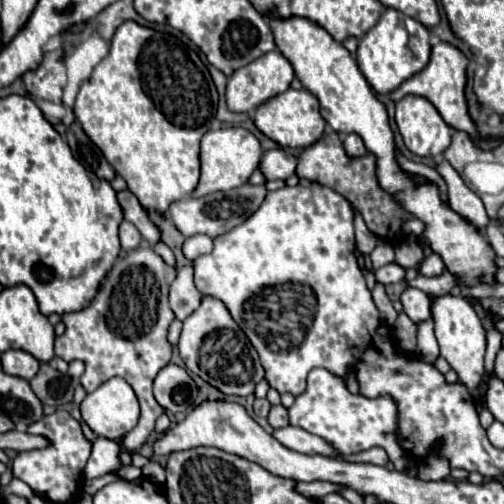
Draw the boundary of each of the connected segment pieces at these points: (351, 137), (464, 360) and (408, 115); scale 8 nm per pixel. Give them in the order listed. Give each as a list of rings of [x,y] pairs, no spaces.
[[[348,134],[344,138],[344,148],[346,148],[348,156],[364,156],[366,154],[366,146],[358,134]]]
[[[446,294],[436,298],[432,306],[432,318],[434,318],[434,332],[438,338],[440,354],[458,372],[460,382],[470,392],[476,392],[476,386],[482,382],[484,376],[484,352],[486,352],[486,330],[482,326],[480,316],[462,296]]]
[[[404,96],[398,100],[394,120],[412,154],[440,156],[450,146],[452,128],[444,124],[438,110],[422,96]]]

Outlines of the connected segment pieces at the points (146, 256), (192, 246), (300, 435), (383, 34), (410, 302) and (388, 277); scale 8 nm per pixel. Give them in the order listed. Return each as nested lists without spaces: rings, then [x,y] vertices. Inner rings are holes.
[[[134,248],[120,258],[96,298],[82,312],[70,312],[62,316],[66,332],[56,336],[54,354],[66,362],[82,360],[86,372],[80,382],[86,392],[96,390],[102,382],[120,376],[136,392],[142,408],[138,426],[122,438],[122,452],[132,454],[142,448],[154,430],[154,422],[164,414],[164,408],[152,394],[152,382],[156,374],[170,362],[172,346],[166,340],[168,326],[174,320],[174,312],[168,306],[168,288],[176,278],[176,268],[168,266],[152,248]],[[70,326],[72,336],[70,336]]]
[[[196,234],[186,238],[184,246],[182,246],[182,254],[188,262],[194,262],[198,256],[204,256],[212,250],[212,238],[204,236],[204,234]]]
[[[286,426],[280,430],[274,430],[272,436],[284,444],[290,450],[302,452],[302,454],[320,454],[320,456],[338,456],[336,448],[332,444],[328,444],[326,440],[322,440],[320,436],[314,436],[302,428],[294,428],[294,426]]]
[[[386,8],[378,24],[370,32],[366,32],[364,38],[360,40],[356,58],[358,58],[358,68],[368,80],[368,84],[378,94],[392,94],[404,80],[426,68],[430,60],[428,30],[418,20],[394,8]]]
[[[406,288],[400,296],[404,304],[404,312],[410,316],[412,322],[424,322],[430,318],[430,300],[422,290],[416,288]]]
[[[386,264],[382,268],[378,268],[376,272],[376,280],[382,284],[394,284],[394,282],[402,282],[406,276],[406,270],[400,264]]]

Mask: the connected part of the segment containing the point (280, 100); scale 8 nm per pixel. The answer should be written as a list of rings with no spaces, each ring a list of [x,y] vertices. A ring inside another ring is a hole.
[[[288,88],[286,92],[260,104],[254,114],[254,124],[262,134],[266,134],[270,140],[280,144],[282,148],[286,148],[286,146],[288,148],[306,148],[322,136],[324,126],[326,126],[324,118],[318,112],[318,100],[304,88],[302,90]]]

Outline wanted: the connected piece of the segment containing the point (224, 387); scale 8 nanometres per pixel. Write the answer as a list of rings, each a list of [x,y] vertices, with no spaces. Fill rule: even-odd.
[[[202,296],[200,306],[184,320],[178,352],[190,372],[230,396],[252,394],[254,386],[264,378],[264,368],[254,352],[254,346],[230,316],[226,304],[212,296]]]

